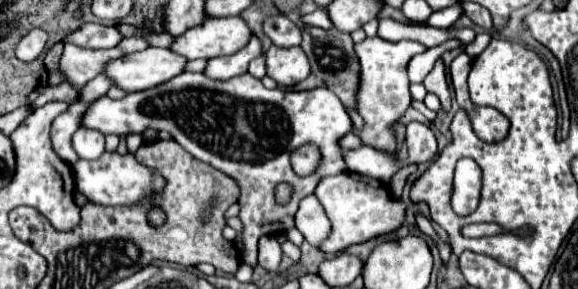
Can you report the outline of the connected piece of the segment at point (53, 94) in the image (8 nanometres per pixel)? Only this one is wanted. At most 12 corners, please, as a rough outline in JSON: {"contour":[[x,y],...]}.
{"contour":[[70,83],[46,85],[42,97],[32,107],[48,101],[74,103],[78,89]]}

